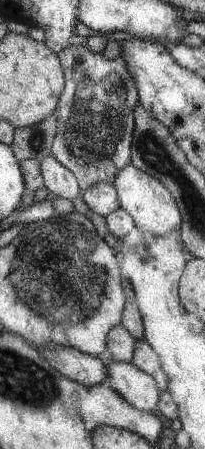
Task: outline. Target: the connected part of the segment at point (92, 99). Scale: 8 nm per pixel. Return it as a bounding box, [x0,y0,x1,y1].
[52,42,140,191]

